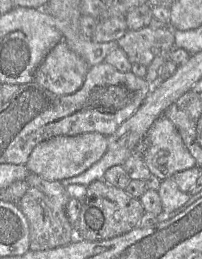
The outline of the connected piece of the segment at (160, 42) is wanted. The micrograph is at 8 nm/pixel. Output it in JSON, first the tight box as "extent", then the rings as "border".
{"extent":[117,26,175,67],"border":[[[145,26],[137,30],[127,30],[117,41],[117,45],[132,64],[147,67],[155,57],[170,53],[175,48],[174,29]]]}

